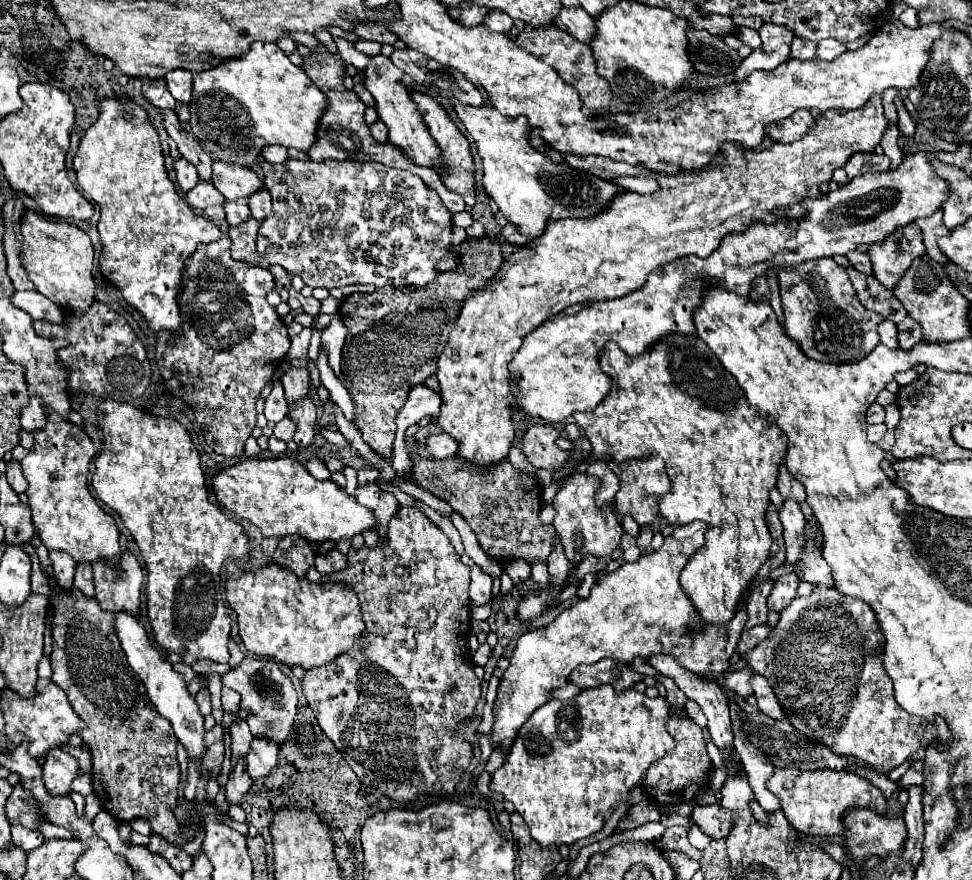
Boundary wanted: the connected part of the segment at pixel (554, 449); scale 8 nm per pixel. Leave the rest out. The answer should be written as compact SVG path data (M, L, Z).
M533 425L523 433L521 451L535 469L559 471L567 463L567 451L555 445L557 439L559 431L553 425Z

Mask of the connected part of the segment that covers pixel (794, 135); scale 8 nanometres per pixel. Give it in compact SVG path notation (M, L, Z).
M801 109L801 111L795 111L793 115L789 115L789 119L781 119L777 123L771 123L767 127L767 135L775 141L783 141L783 143L791 143L791 141L797 141L801 139L809 127L813 127L815 119L809 111Z

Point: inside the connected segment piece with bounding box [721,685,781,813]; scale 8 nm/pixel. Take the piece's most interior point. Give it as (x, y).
(757, 766)

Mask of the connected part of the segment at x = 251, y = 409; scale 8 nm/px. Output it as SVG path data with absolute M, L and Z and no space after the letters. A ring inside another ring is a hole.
M223 235L223 239L209 245L199 243L197 251L189 255L189 263L185 263L185 287L181 299L177 301L181 305L181 333L159 331L155 353L169 391L195 409L195 417L207 445L219 455L239 457L255 427L255 401L287 355L291 341L287 337L285 323L265 301L265 295L275 287L273 275L263 267L233 261L229 255L229 245L231 239Z

